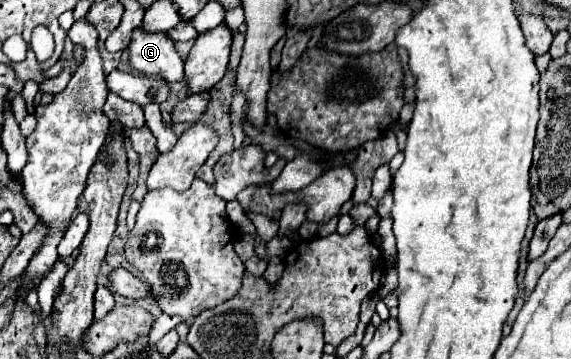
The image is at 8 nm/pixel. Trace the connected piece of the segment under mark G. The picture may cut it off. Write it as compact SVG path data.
M138 26L132 30L128 52L130 66L144 76L158 76L166 82L176 82L184 74L176 40L172 40L168 32L146 32Z

